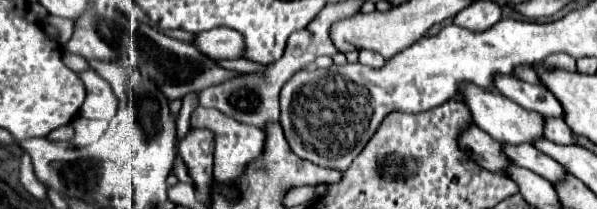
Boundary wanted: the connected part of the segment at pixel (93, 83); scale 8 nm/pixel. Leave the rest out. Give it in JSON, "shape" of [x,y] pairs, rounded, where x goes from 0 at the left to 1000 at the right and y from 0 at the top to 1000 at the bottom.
{"shape":[[[152,335],[136,344],[136,383],[139,383],[142,421],[146,421],[146,469],[142,469],[139,507],[136,507],[136,555],[146,565],[146,574],[173,574],[173,584],[179,584],[176,622],[169,641],[162,641],[162,660],[156,679],[162,679],[169,660],[179,670],[176,641],[183,622],[186,574],[196,545],[199,478],[193,459],[189,421],[183,411],[183,392],[173,383],[162,344],[152,344]]]}

